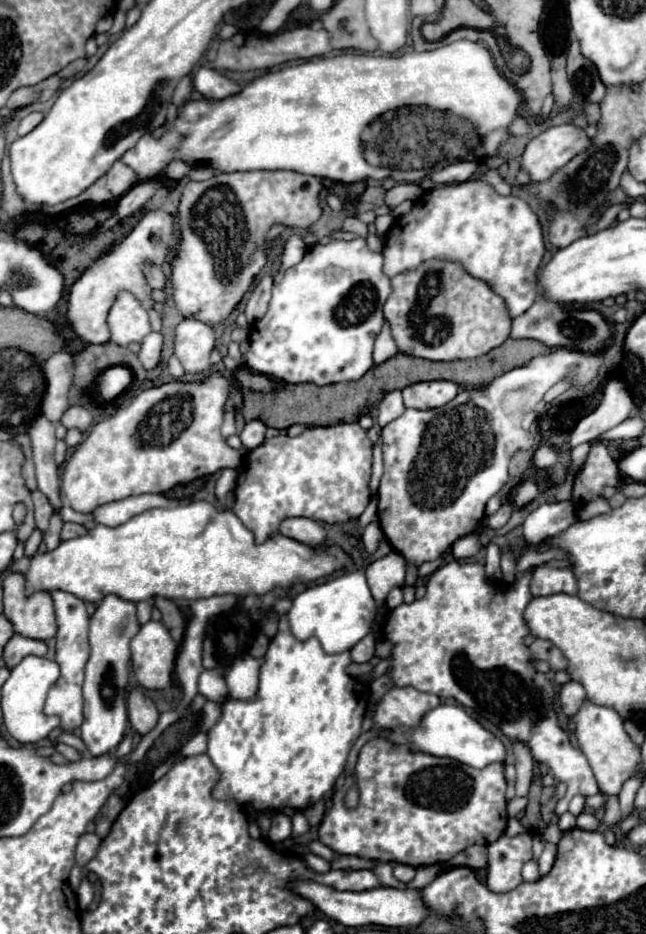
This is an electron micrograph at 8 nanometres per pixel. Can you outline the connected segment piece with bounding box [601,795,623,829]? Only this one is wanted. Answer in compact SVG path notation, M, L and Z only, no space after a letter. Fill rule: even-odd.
M609 795L609 801L605 801L605 815L603 815L603 821L601 825L611 829L613 825L609 825L609 821L621 821L623 815L621 815L621 807L619 807L619 799L615 795Z

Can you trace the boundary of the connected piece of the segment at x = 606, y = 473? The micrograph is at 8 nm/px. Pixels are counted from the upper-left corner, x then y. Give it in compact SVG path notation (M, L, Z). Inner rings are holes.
M595 443L591 447L591 455L587 457L585 467L575 477L573 487L573 503L579 503L581 499L593 501L601 497L601 489L605 485L619 485L619 472L615 467L613 457L609 455L608 448L603 443Z

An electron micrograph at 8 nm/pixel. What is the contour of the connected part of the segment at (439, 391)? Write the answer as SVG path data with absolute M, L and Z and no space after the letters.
M427 381L403 389L405 407L415 407L415 409L443 407L455 395L457 395L457 385L453 381Z

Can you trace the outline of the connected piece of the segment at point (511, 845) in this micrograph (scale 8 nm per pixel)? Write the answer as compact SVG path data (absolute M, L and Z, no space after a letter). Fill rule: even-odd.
M529 831L515 837L501 835L495 843L489 845L487 885L493 893L507 893L523 881L521 867L533 859L531 847L533 841Z

